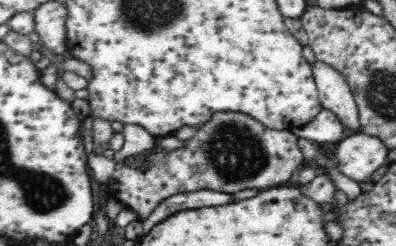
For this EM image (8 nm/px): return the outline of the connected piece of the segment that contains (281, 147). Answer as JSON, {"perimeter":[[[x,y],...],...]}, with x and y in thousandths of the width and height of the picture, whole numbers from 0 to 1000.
{"perimeter":[[[596,451],[535,459],[525,492],[515,492],[495,520],[492,549],[480,565],[457,569],[460,593],[444,606],[419,606],[407,593],[399,581],[407,561],[394,557],[389,598],[348,626],[351,646],[361,654],[356,675],[333,675],[323,659],[323,634],[290,659],[275,768],[278,797],[303,817],[313,841],[338,850],[359,890],[369,890],[414,809],[444,789],[510,768],[591,789],[616,768],[662,776],[694,756],[727,752],[742,732],[742,711],[758,703],[758,687],[775,663],[750,585],[755,557],[742,537],[679,524],[631,467]]]}

